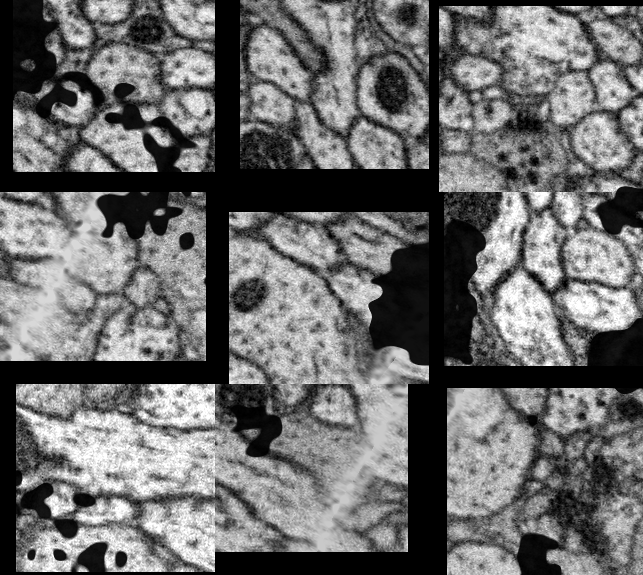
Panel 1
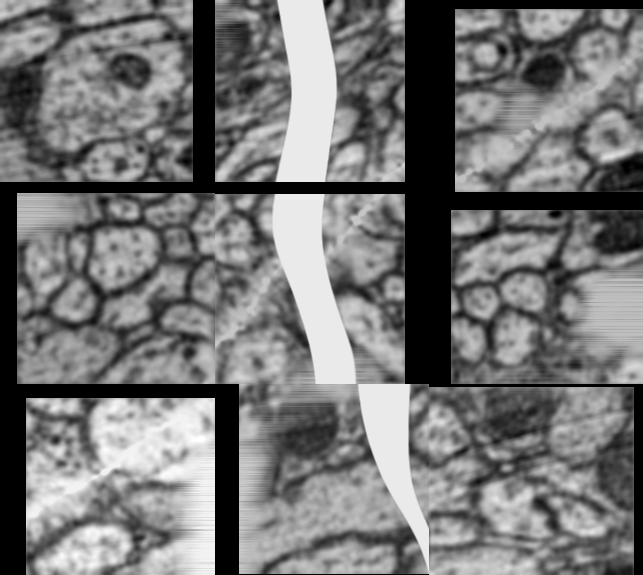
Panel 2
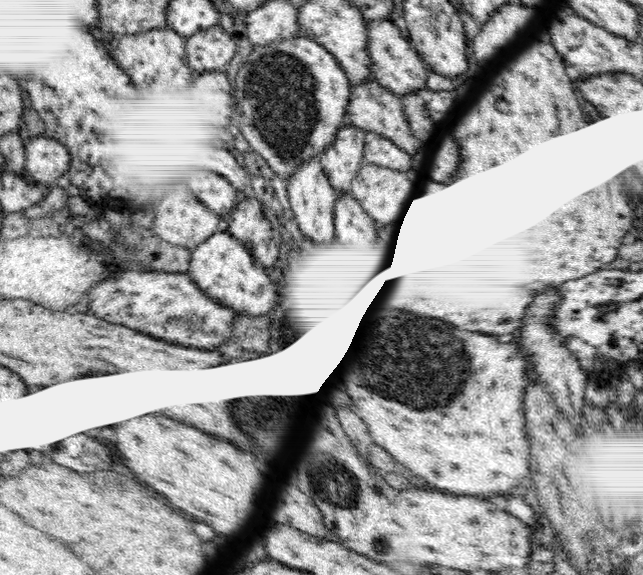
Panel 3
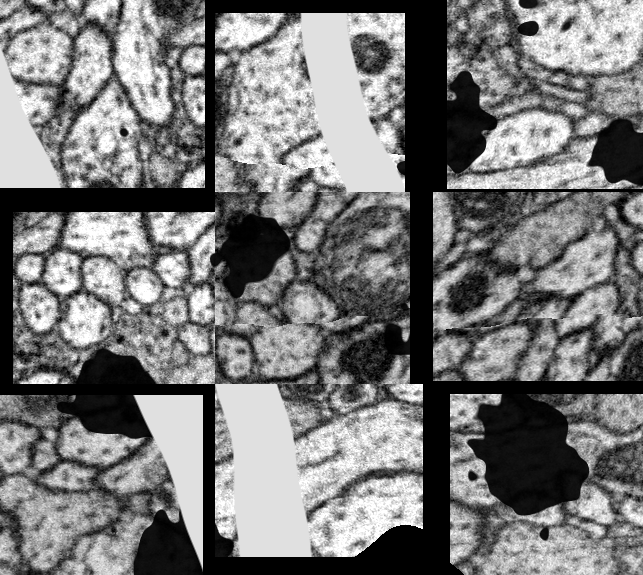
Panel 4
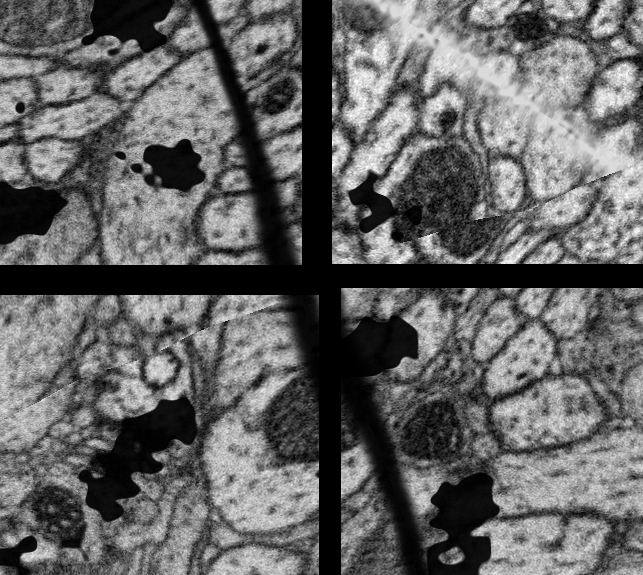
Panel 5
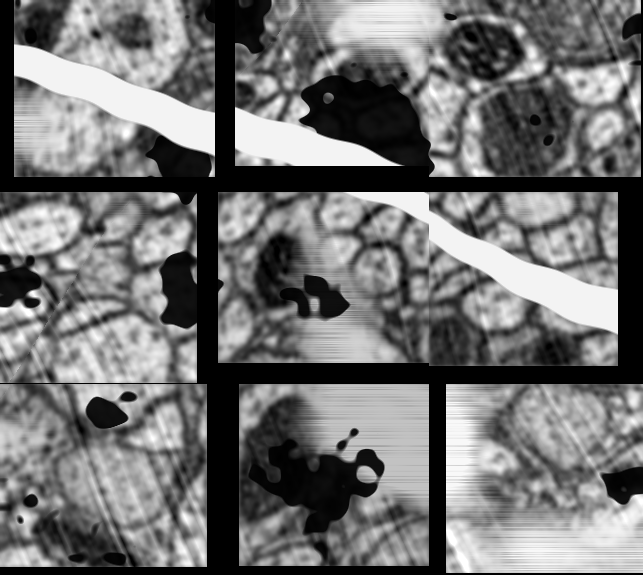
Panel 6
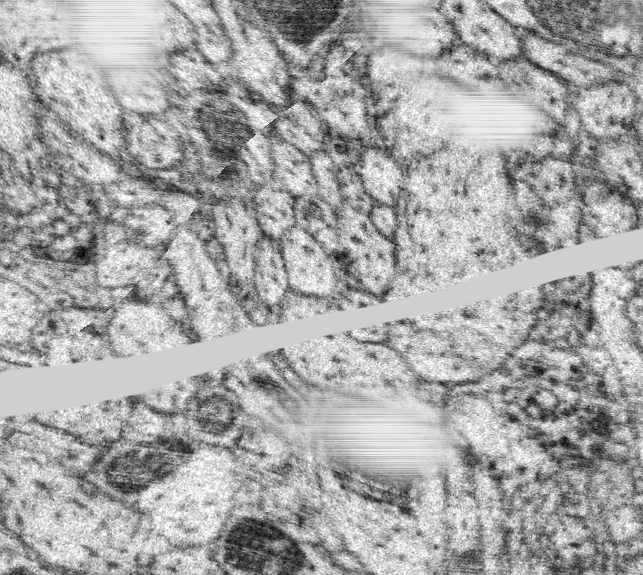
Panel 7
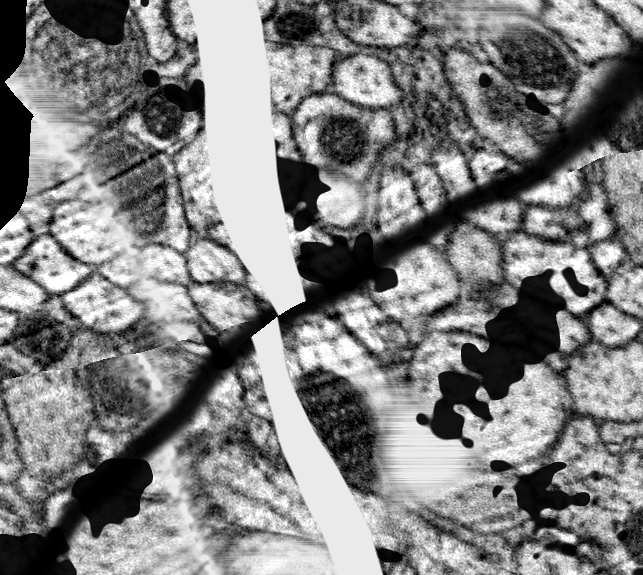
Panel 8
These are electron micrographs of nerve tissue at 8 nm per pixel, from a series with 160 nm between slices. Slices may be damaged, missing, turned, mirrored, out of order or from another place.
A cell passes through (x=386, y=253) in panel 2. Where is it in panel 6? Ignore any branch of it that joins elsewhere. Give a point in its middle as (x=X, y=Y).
(x=281, y=277)

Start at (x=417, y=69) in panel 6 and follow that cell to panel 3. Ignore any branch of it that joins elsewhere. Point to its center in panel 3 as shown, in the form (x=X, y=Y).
(x=209, y=50)

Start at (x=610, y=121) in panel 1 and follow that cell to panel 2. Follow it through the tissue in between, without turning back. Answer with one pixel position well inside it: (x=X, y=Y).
(x=513, y=338)

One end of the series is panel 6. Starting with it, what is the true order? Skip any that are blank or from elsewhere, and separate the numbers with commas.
6, 8, 2, 4, 1, 5, 3, 7

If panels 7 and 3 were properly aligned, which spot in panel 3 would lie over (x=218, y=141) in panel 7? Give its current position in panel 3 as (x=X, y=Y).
(x=264, y=86)

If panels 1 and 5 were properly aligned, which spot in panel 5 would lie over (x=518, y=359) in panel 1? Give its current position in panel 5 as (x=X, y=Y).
(x=402, y=406)

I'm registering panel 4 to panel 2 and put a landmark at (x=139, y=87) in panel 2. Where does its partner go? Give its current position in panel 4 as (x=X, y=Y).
(x=371, y=69)

